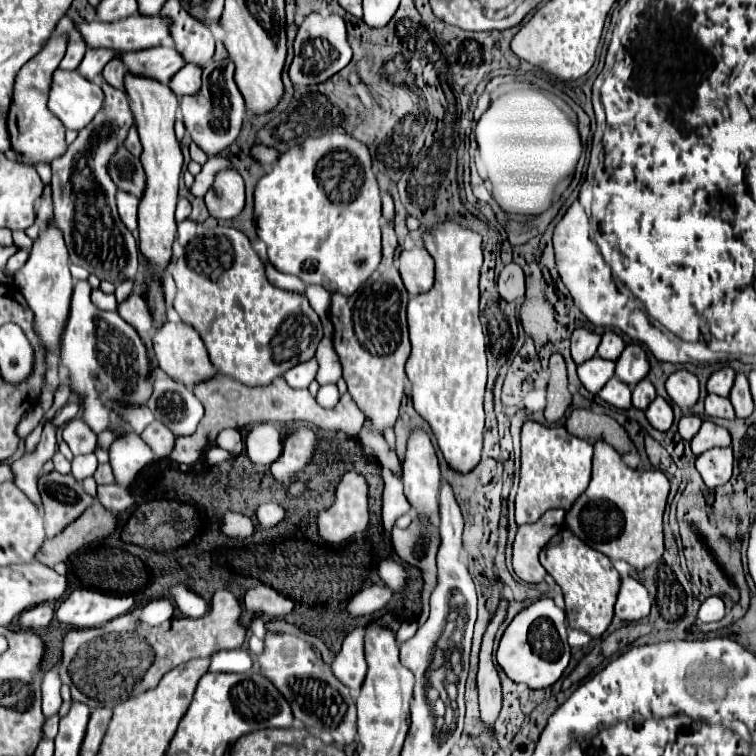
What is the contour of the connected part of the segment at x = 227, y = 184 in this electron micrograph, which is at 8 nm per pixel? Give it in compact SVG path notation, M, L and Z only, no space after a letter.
M221 171L205 195L209 215L215 219L233 219L245 207L245 183L237 171Z

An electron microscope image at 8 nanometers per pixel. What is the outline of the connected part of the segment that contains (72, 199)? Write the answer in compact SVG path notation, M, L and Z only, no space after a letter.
M101 79L101 89L105 93L101 111L85 129L79 131L77 139L67 147L67 151L51 161L53 207L55 225L61 229L69 249L69 263L85 267L101 281L107 279L117 285L123 279L135 279L139 269L137 241L117 215L117 187L109 177L109 161L113 153L123 147L133 125L133 115L129 113L129 103L123 91L113 89L113 85L109 85L105 79Z

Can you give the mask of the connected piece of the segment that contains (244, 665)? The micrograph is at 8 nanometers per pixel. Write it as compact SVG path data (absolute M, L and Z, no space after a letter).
M245 649L221 651L211 657L209 671L225 671L225 673L245 673L253 667L253 659Z

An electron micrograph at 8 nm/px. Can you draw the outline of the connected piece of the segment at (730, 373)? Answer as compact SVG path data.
M723 367L719 371L715 371L709 381L707 381L707 391L715 393L719 397L727 397L731 387L733 387L733 379L735 379L735 371L731 367Z

